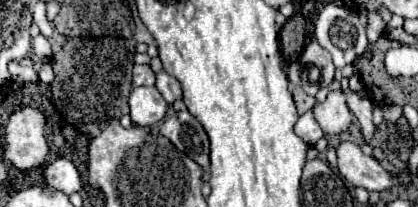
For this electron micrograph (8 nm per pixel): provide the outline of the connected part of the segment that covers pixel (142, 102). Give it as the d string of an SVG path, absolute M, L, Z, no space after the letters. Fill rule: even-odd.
M134 87L130 93L130 117L134 125L150 127L164 119L168 103L156 87Z

